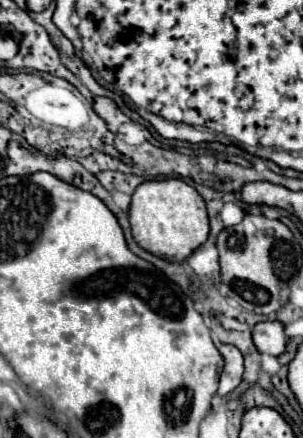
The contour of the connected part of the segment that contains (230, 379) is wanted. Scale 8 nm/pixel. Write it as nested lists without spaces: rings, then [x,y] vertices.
[[[220,345],[218,349],[220,349],[220,353],[224,355],[224,361],[226,361],[224,371],[222,371],[222,375],[220,375],[218,395],[226,397],[226,395],[232,393],[232,391],[240,385],[240,381],[242,381],[242,371],[244,371],[244,367],[242,367],[242,353],[240,353],[234,345]]]

